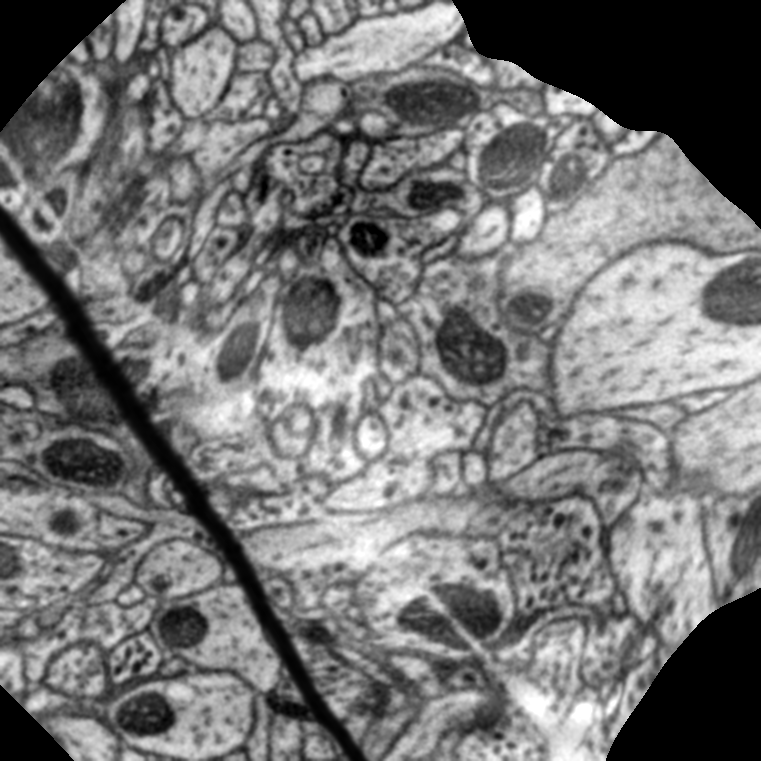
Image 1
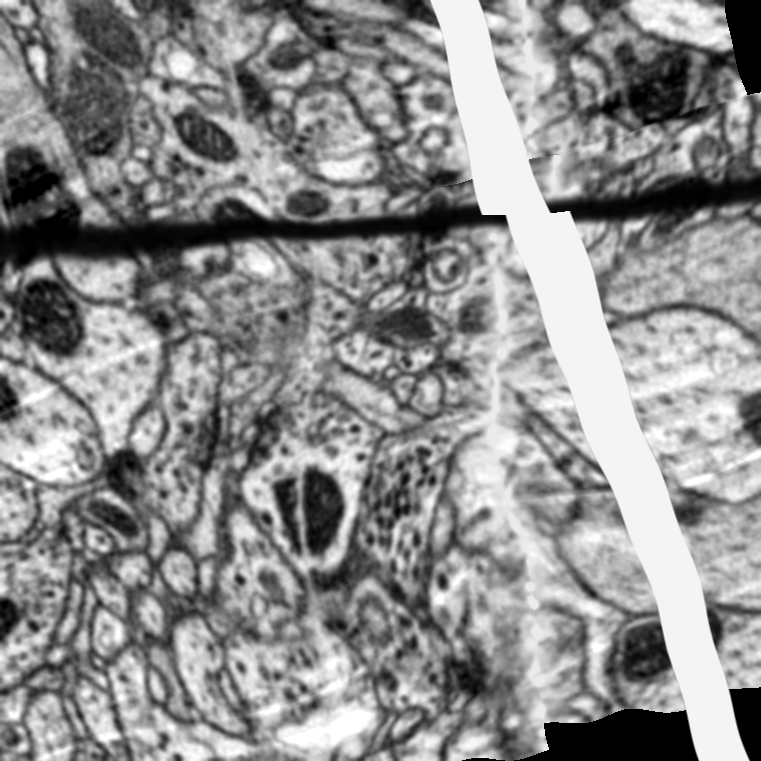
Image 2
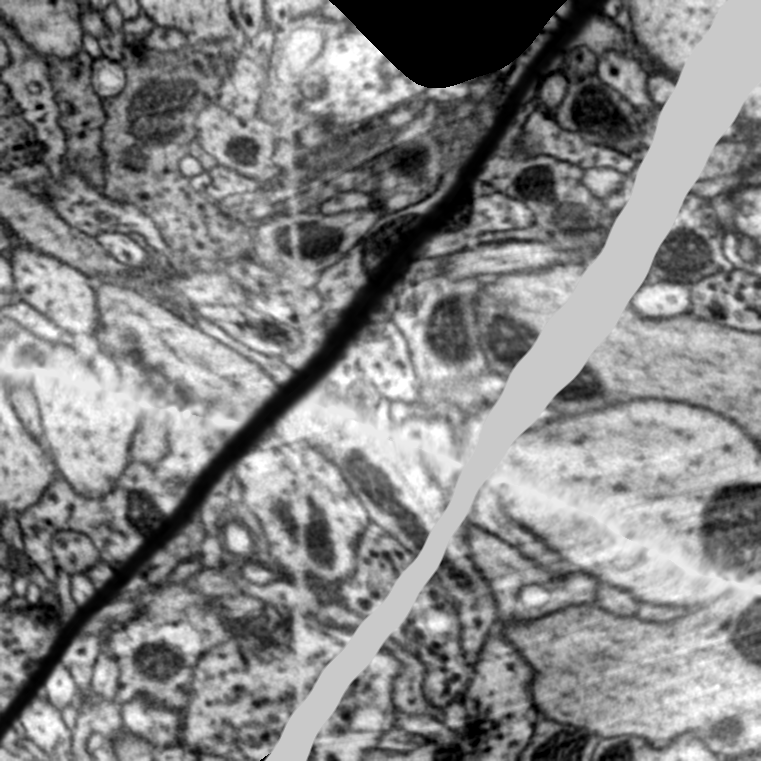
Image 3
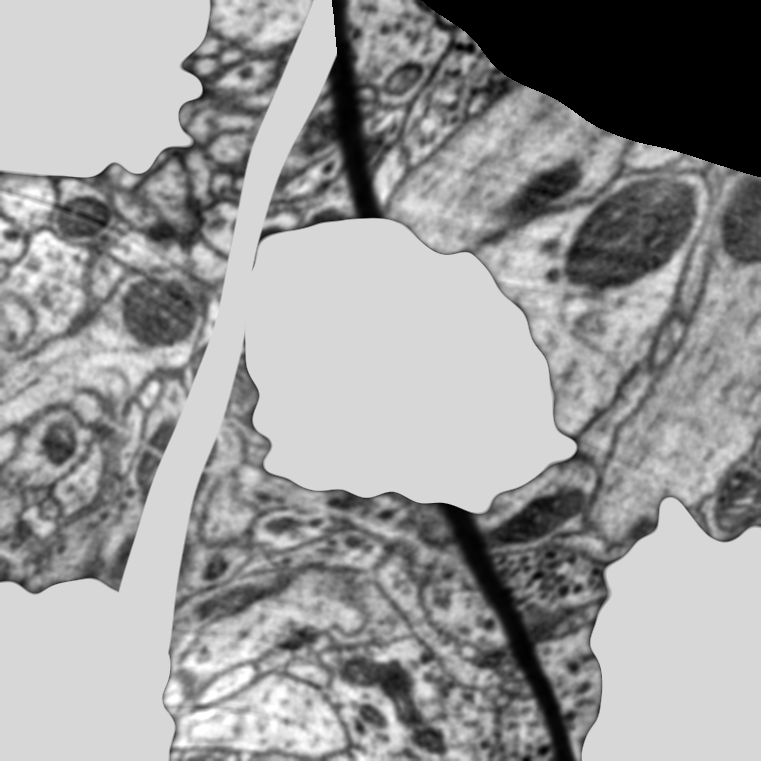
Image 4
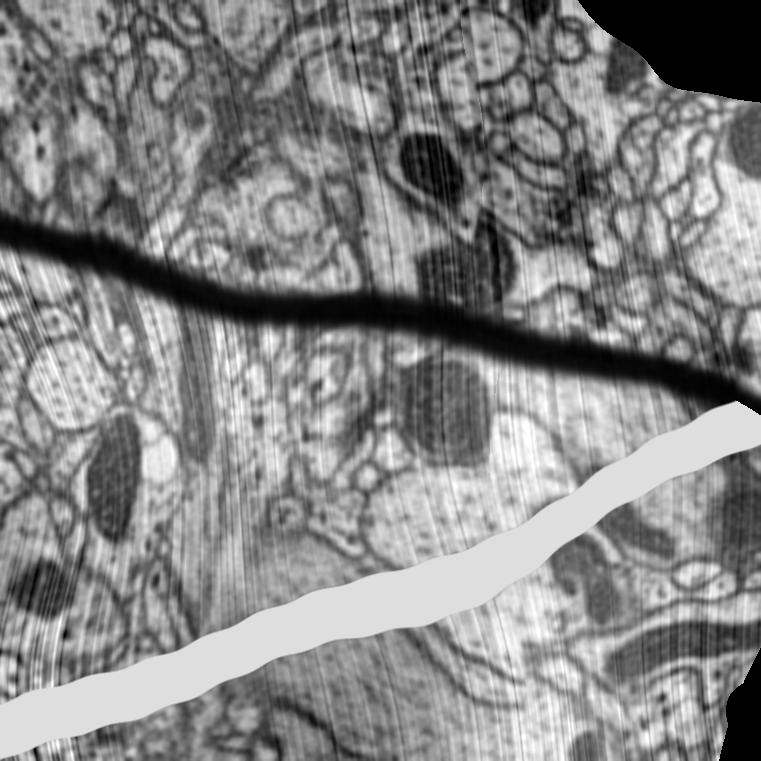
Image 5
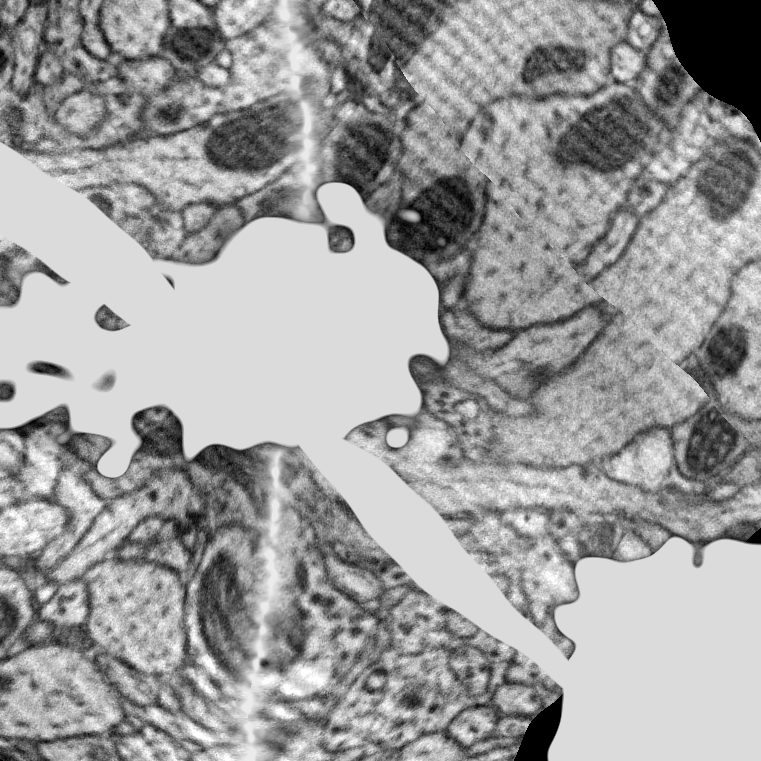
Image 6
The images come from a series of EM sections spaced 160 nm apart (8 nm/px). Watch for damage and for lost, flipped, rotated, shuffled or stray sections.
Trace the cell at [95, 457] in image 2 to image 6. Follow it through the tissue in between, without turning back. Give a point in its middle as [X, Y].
[44, 694]

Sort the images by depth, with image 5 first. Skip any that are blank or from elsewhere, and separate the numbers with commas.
5, 6, 4, 3, 1, 2

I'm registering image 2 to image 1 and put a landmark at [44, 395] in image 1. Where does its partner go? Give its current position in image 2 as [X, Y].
[59, 72]

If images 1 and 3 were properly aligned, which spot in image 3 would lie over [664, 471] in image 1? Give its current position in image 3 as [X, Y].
[543, 639]

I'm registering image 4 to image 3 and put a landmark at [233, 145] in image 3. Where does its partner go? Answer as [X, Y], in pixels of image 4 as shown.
[47, 463]

